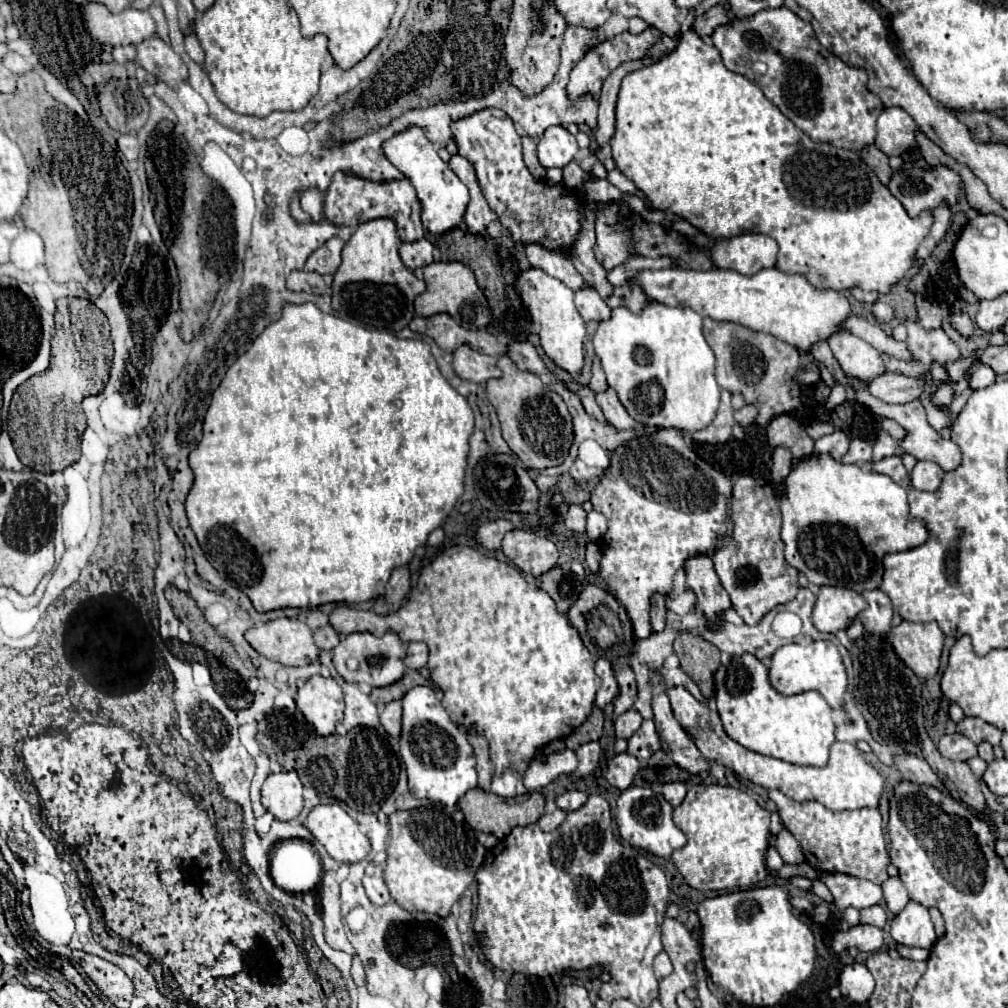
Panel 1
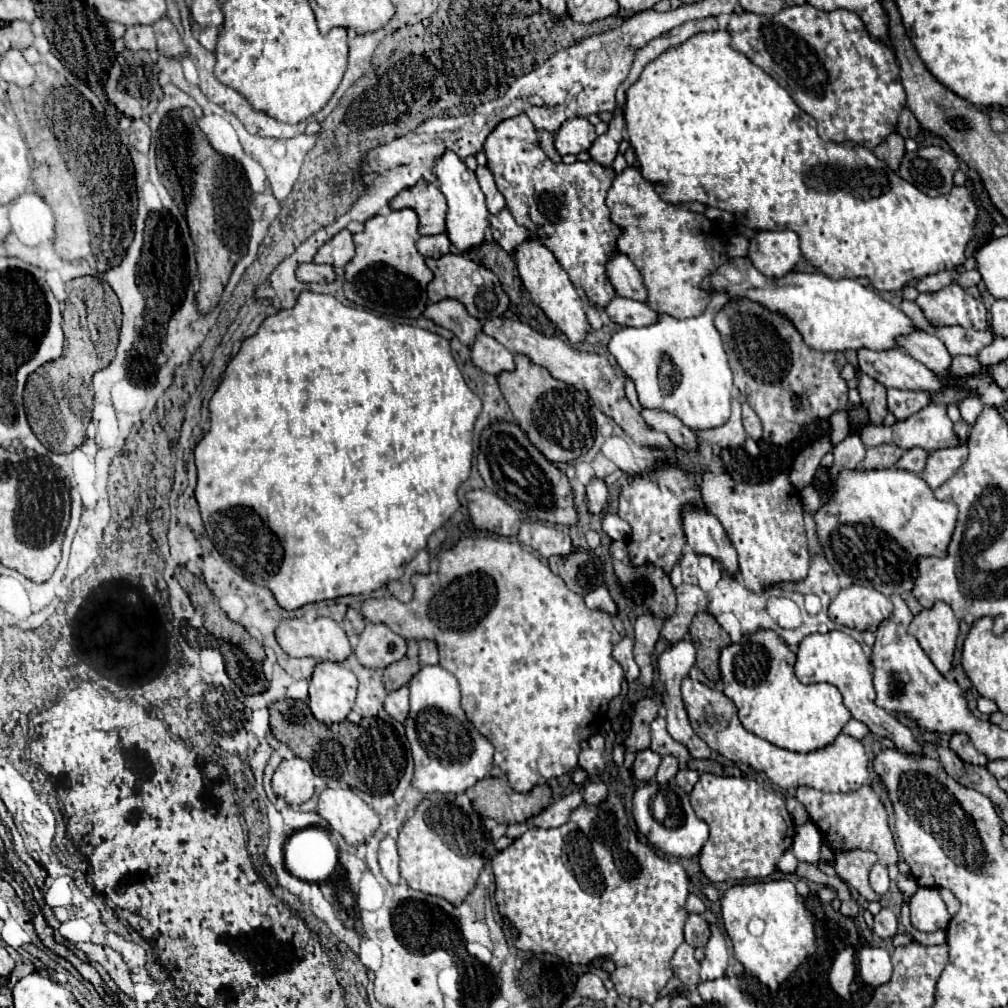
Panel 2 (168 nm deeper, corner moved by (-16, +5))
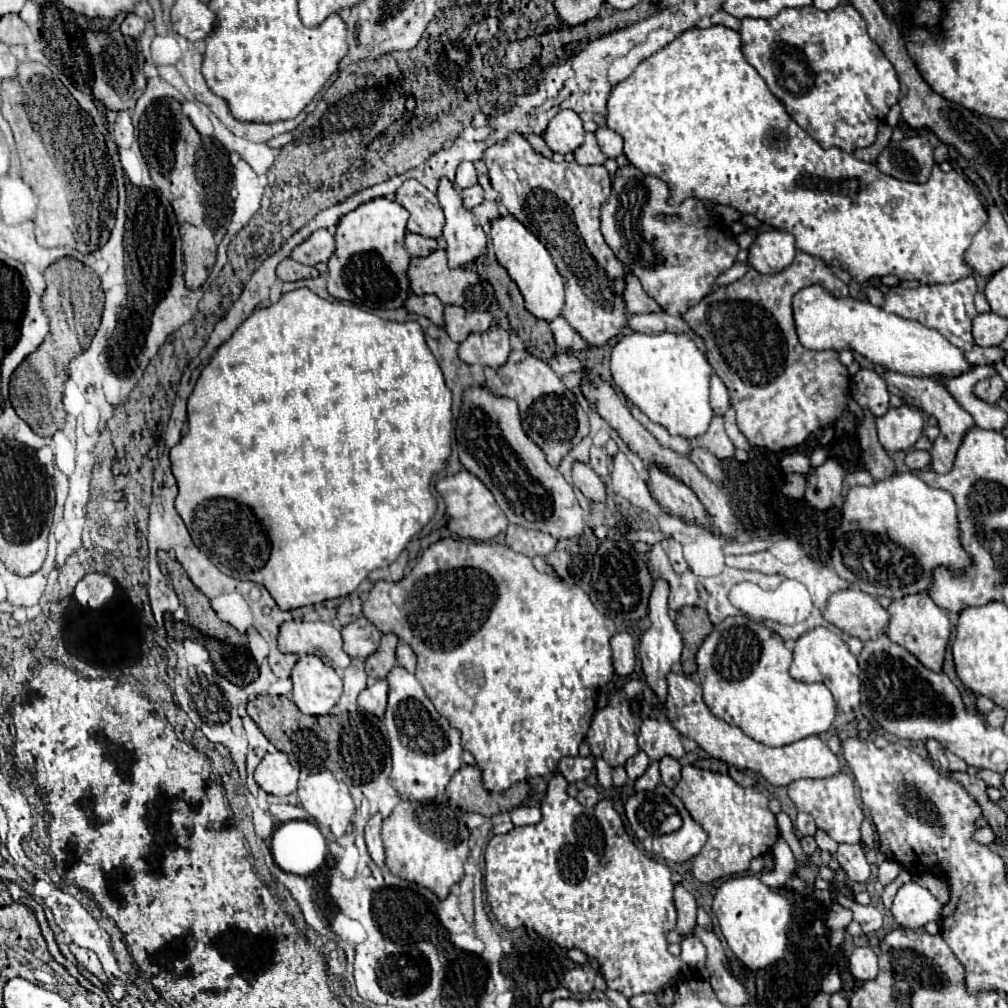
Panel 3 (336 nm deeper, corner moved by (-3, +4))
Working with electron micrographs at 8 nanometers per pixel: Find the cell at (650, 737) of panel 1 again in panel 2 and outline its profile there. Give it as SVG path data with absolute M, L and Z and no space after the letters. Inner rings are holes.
M656 717L652 721L650 729L652 729L650 749L656 751L658 755L674 755L682 763L682 767L686 767L686 763L690 761L690 753L682 743L678 743L676 739L670 737L670 733L666 731L666 721L662 717Z

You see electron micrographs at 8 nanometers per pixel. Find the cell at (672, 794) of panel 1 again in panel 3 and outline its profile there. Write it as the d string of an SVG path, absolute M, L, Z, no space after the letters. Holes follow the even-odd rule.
M661 758L659 760L659 770L661 770L661 780L667 788L675 788L679 778L681 778L681 762L675 758Z

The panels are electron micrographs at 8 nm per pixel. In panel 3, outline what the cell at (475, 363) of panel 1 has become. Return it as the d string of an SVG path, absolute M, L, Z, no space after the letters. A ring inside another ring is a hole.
M491 326L491 330L483 334L469 334L469 338L459 344L459 358L469 366L481 364L499 368L507 362L509 352L509 332L501 326Z

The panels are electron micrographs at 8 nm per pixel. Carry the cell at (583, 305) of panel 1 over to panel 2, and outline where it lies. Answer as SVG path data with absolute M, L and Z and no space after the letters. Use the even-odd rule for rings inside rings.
M614 297L610 301L610 305L606 309L602 309L602 313L610 321L614 321L618 325L628 325L628 327L652 325L652 321L656 321L656 317L660 317L660 313L650 309L646 303L632 301L626 297Z

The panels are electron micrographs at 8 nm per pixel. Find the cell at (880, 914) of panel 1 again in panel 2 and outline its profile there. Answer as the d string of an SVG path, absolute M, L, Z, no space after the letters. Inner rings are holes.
M852 849L852 851L838 851L836 853L836 875L846 881L850 887L854 887L864 899L878 901L880 897L870 889L868 885L868 871L878 861L876 853Z

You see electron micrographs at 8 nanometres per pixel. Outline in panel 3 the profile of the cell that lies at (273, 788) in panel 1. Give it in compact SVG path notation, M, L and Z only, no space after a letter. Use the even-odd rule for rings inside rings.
M283 752L265 754L255 770L255 782L273 796L289 796L297 790L299 768L293 766Z

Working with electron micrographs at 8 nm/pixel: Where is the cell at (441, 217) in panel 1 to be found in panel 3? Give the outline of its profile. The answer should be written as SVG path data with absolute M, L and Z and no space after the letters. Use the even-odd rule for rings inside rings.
M439 180L437 200L445 212L443 240L447 242L449 266L461 268L485 252L485 232L473 212L463 206L463 196L451 180Z

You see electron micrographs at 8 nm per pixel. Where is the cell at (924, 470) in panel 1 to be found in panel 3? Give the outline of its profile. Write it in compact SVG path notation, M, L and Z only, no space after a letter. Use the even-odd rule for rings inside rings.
M885 370L883 374L883 380L887 384L887 390L889 394L895 394L899 398L903 398L905 404L911 404L915 408L921 408L923 412L935 416L939 420L939 430L941 434L937 436L933 448L931 448L931 470L933 472L939 472L939 474L947 474L953 466L953 460L955 460L955 452L963 440L963 434L975 424L971 414L967 414L953 398L951 394L933 378L915 378L915 376L907 376L907 374L899 374L899 372L891 372L891 370Z

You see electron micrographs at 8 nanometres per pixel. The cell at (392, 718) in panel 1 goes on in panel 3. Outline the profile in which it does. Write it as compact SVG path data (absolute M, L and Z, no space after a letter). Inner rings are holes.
M377 680L371 686L367 686L361 696L359 696L359 704L373 716L383 718L385 710L387 710L387 682L385 680Z

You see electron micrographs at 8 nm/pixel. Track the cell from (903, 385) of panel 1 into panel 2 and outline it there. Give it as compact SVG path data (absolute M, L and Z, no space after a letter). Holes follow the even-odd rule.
M958 355L958 357L954 357L954 361L952 361L950 373L952 373L952 375L970 375L970 373L976 373L976 371L980 371L980 369L982 369L982 365L980 365L978 357Z

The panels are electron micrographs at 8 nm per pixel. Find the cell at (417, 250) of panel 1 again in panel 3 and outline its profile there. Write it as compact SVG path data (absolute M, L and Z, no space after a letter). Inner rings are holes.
M411 232L405 234L405 246L411 256L427 256L437 250L437 242L433 238L425 238L425 236L411 234Z

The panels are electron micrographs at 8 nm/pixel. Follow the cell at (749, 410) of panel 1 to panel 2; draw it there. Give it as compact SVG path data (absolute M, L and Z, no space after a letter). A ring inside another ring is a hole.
M746 401L742 403L742 421L744 421L744 429L746 429L748 437L758 441L762 437L762 423L760 423L758 415L752 411L752 407Z

